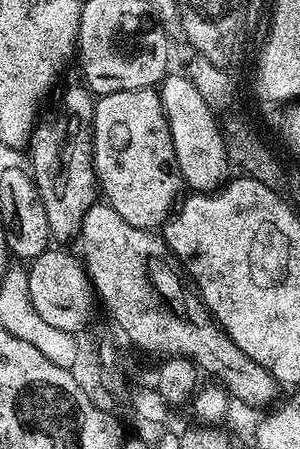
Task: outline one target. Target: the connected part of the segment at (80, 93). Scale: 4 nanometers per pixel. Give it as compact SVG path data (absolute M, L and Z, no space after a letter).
M86 86L71 87L55 115L40 118L31 132L29 167L35 188L49 217L52 240L75 239L85 213L97 202L97 176L91 160L91 123L95 120L95 99Z

